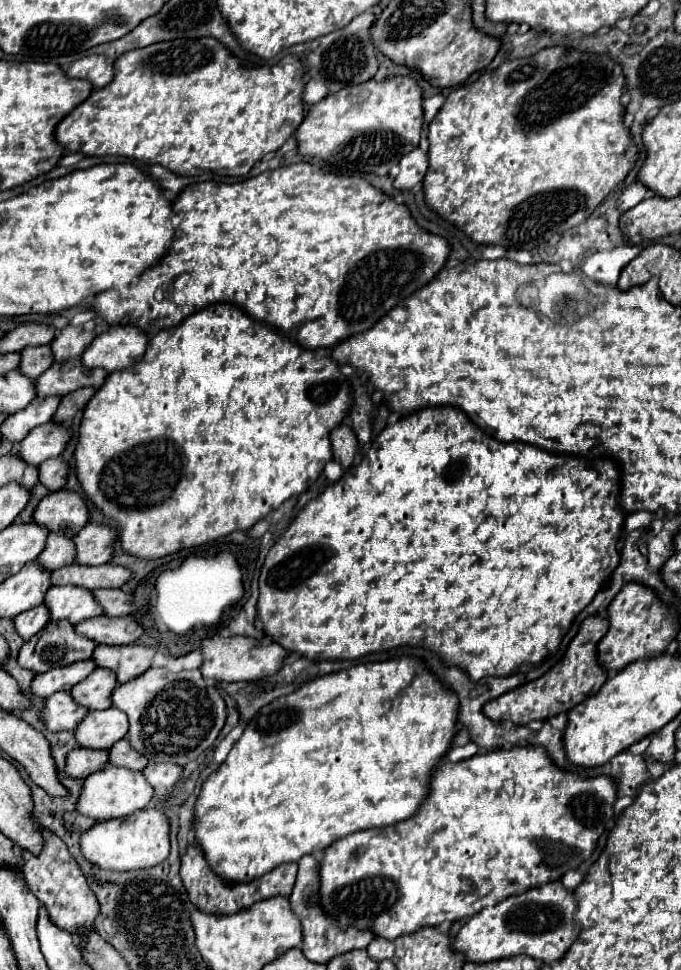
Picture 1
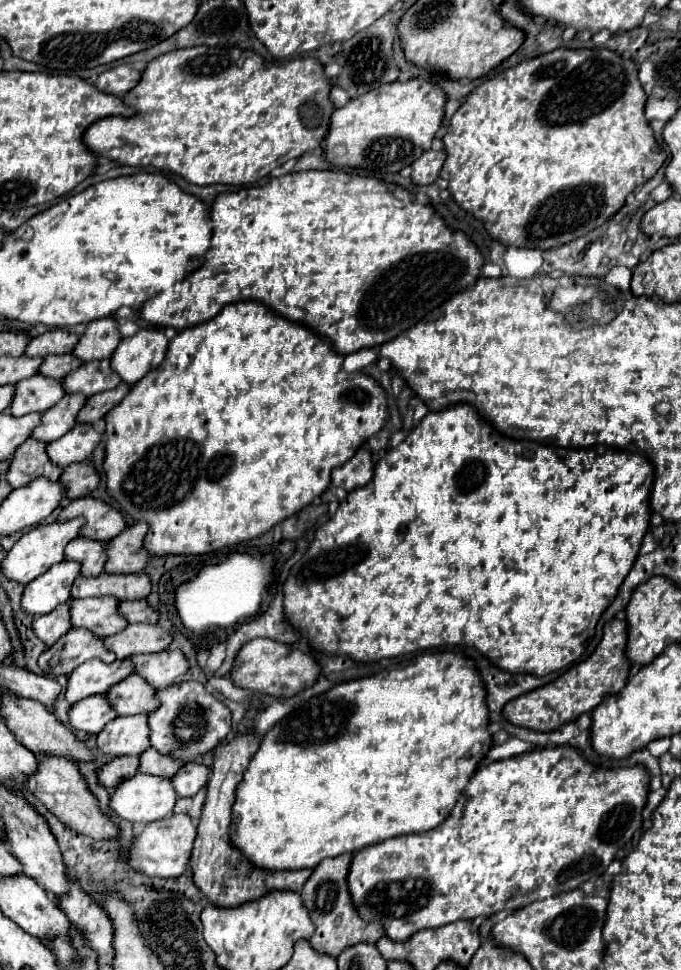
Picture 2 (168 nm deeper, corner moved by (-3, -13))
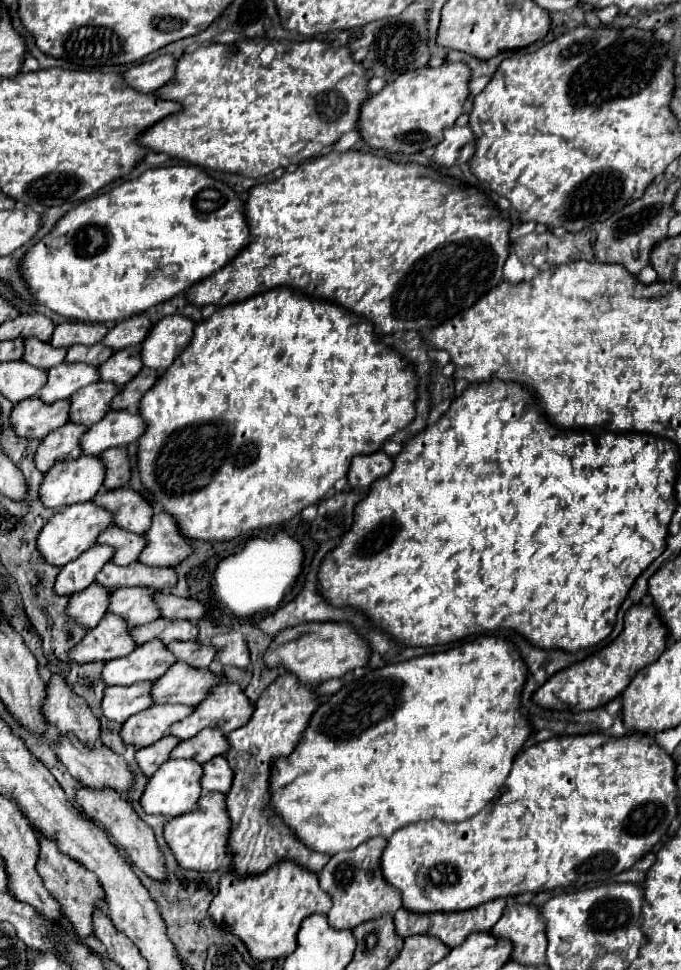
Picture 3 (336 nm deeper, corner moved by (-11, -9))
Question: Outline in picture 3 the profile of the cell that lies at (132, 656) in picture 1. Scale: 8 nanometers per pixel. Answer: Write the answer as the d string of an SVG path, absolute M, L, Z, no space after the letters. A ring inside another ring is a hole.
M171 642L167 646L179 662L185 662L195 668L207 668L215 658L215 648L211 644L199 642Z

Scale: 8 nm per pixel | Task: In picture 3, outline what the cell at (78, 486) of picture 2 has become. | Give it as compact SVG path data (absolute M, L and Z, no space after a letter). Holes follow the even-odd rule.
M109 448L99 456L105 464L105 480L103 486L113 490L119 486L127 486L129 482L129 458L125 448Z

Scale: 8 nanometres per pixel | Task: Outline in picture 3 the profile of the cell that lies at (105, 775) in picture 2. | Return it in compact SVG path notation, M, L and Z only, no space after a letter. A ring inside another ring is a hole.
M163 736L159 742L147 746L147 748L141 748L137 750L135 754L135 760L137 760L137 766L139 770L145 774L145 776L153 776L153 772L165 762L169 760L169 752L175 748L179 740L175 736Z

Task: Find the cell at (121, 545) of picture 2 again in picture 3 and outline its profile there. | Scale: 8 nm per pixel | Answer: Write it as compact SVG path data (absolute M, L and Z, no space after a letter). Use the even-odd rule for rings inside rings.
M165 512L153 516L151 528L143 536L147 544L137 562L145 566L175 566L191 554L189 542L179 534L175 520Z

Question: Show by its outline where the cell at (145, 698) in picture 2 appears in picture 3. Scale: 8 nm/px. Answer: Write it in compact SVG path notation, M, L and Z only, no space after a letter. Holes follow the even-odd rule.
M175 662L151 684L151 698L155 704L195 706L215 684L219 684L217 674L209 668L197 670L183 662Z

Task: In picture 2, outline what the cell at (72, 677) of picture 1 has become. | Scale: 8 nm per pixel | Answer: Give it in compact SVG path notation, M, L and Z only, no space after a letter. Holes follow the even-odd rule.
M97 658L89 660L75 668L75 672L69 676L69 688L65 698L69 704L75 704L93 694L105 694L113 684L119 684L131 674L135 674L135 668L129 658L115 660L113 664L105 664Z

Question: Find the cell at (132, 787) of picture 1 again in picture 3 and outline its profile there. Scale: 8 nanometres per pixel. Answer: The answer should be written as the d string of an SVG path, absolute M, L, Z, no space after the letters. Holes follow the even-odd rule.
M167 760L165 764L161 764L161 768L149 778L139 804L147 814L161 814L167 818L173 816L181 816L185 812L191 812L197 806L197 800L201 796L201 764L193 762L193 760Z

